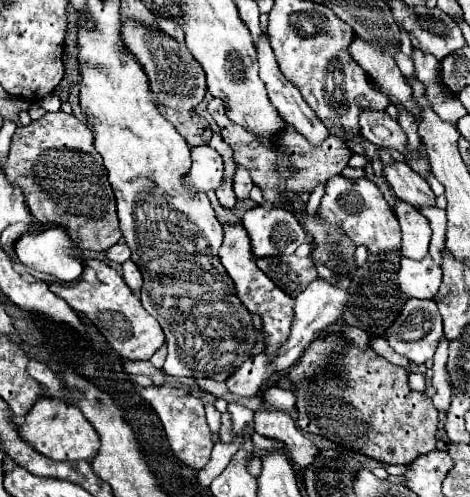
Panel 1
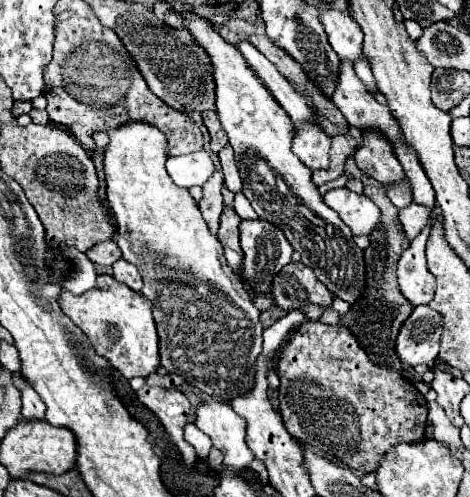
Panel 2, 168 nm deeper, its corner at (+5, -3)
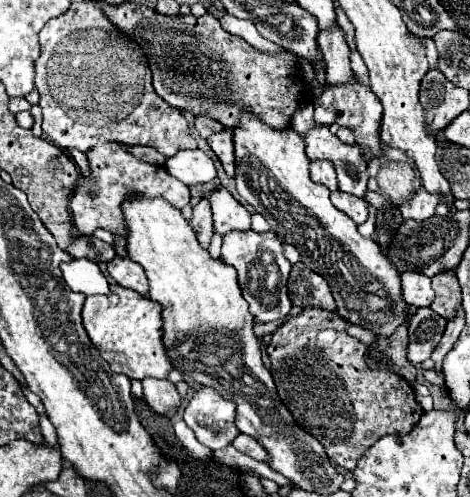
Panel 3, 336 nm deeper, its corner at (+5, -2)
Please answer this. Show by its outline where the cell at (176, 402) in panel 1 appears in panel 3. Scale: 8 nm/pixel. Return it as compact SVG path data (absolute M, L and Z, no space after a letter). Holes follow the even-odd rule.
M148 377L142 381L142 387L144 387L146 403L160 415L166 415L168 411L178 409L182 405L182 397L174 387L174 383L170 381Z

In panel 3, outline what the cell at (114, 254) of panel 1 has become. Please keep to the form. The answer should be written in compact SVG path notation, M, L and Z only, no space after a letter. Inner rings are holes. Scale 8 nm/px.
M94 235L78 237L78 239L70 245L68 253L70 253L72 257L86 257L86 259L92 259L92 261L96 261L96 263L108 263L108 261L112 261L112 259L116 257L114 247L112 247L110 243L104 243L104 241L96 239Z

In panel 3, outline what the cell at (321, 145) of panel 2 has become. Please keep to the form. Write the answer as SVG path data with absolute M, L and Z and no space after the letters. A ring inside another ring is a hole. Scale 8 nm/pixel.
M314 161L310 163L310 177L318 183L324 183L330 191L338 189L338 181L336 181L336 171L334 165L330 161Z

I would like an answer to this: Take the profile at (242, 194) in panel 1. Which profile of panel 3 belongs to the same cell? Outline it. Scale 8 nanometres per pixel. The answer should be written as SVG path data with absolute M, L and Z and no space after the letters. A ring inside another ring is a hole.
M222 131L222 133L214 133L210 137L210 147L216 153L216 157L220 159L224 171L234 177L234 147L232 147L232 131Z

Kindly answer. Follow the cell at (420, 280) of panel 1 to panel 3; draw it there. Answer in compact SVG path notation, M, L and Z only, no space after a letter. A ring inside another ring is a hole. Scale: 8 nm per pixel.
M404 271L400 277L402 277L404 301L414 309L430 307L430 303L434 301L434 289L430 285L430 277L418 275L418 271Z

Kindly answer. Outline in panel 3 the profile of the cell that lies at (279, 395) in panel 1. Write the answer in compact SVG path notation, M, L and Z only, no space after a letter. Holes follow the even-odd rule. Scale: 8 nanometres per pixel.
M232 231L224 237L222 243L222 259L238 271L238 283L244 299L250 303L250 313L256 321L268 323L274 319L282 319L290 313L292 303L288 299L286 281L290 273L290 261L284 257L284 245L274 231L256 233L248 231Z

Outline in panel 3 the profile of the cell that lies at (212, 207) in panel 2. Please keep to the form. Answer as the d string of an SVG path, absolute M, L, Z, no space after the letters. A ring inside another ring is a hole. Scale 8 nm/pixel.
M200 199L200 203L194 205L194 215L192 215L190 223L192 223L202 247L208 249L210 241L212 241L212 233L214 233L212 209L210 209L210 201L208 199Z

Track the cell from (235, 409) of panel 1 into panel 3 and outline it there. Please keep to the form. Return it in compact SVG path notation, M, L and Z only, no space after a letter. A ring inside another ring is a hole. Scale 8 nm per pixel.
M202 387L184 411L186 425L196 433L198 441L210 449L224 449L232 445L240 433L234 419L236 405L218 395L212 387Z

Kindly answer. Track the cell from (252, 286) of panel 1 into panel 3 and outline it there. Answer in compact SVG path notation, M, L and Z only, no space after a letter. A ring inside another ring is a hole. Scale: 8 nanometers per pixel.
M226 189L214 191L210 195L210 203L214 213L214 229L218 235L224 237L234 229L250 229L250 211L242 207Z

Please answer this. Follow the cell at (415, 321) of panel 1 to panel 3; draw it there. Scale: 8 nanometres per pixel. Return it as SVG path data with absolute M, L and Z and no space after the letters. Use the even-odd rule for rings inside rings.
M430 307L418 309L408 325L408 359L414 365L426 361L434 347L442 339L442 331L446 329L446 319L434 313Z

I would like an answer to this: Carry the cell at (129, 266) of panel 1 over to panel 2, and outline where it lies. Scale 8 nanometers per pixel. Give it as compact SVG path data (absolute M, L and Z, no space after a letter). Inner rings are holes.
M118 260L112 264L112 272L114 272L114 278L118 282L124 282L128 284L134 292L140 292L142 290L142 276L138 272L138 268L126 260Z

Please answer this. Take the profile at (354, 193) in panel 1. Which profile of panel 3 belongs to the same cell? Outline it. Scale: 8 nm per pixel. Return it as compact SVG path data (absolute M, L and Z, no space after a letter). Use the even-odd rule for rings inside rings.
M334 191L332 203L336 209L346 213L356 225L362 225L368 219L368 203L364 199L358 199L356 195L346 195L344 191Z

